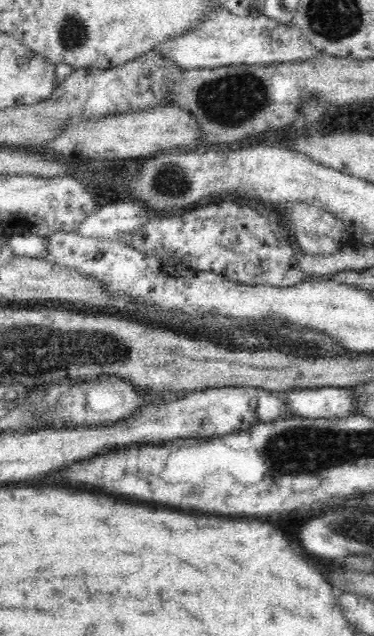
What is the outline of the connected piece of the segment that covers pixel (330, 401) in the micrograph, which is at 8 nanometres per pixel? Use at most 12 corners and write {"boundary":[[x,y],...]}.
{"boundary":[[349,387],[285,392],[292,416],[345,419],[354,415]]}

